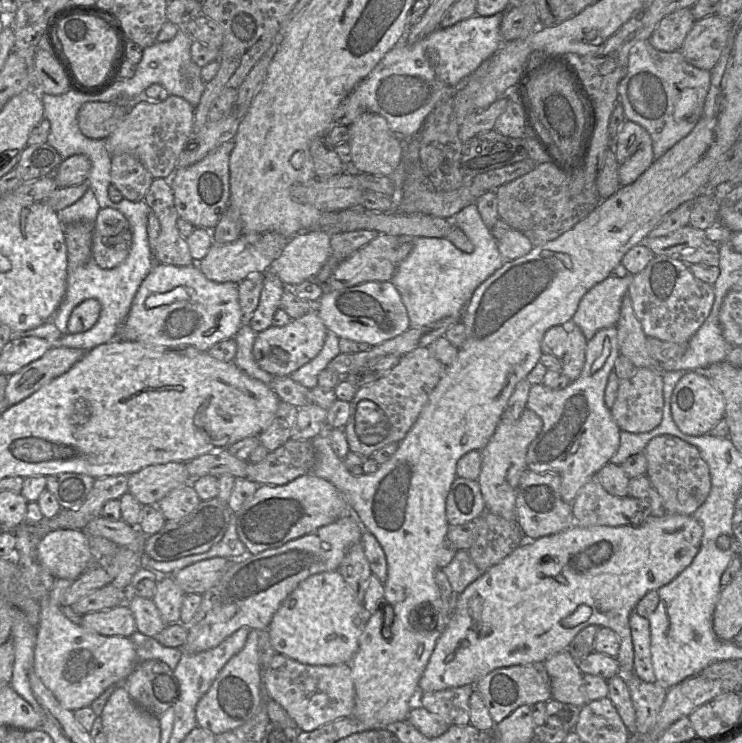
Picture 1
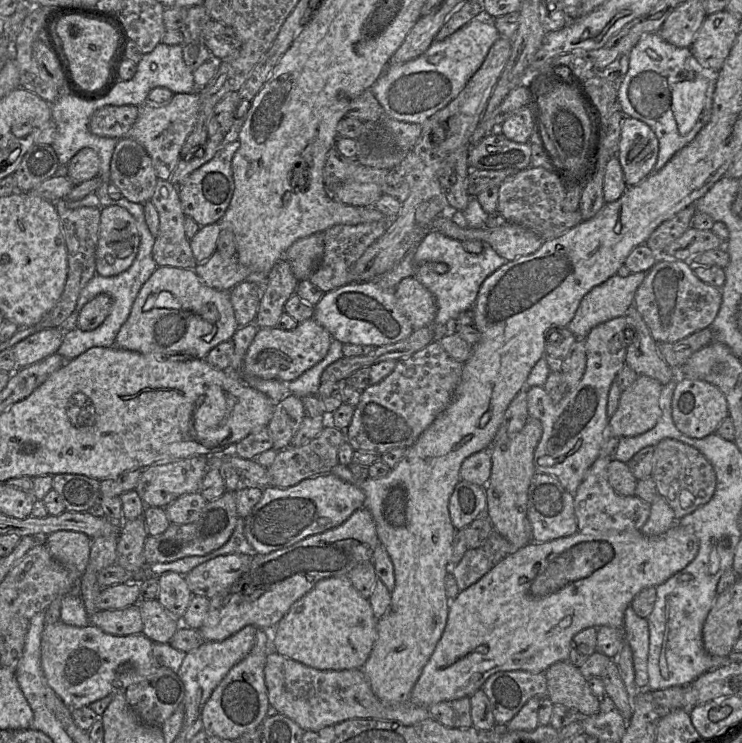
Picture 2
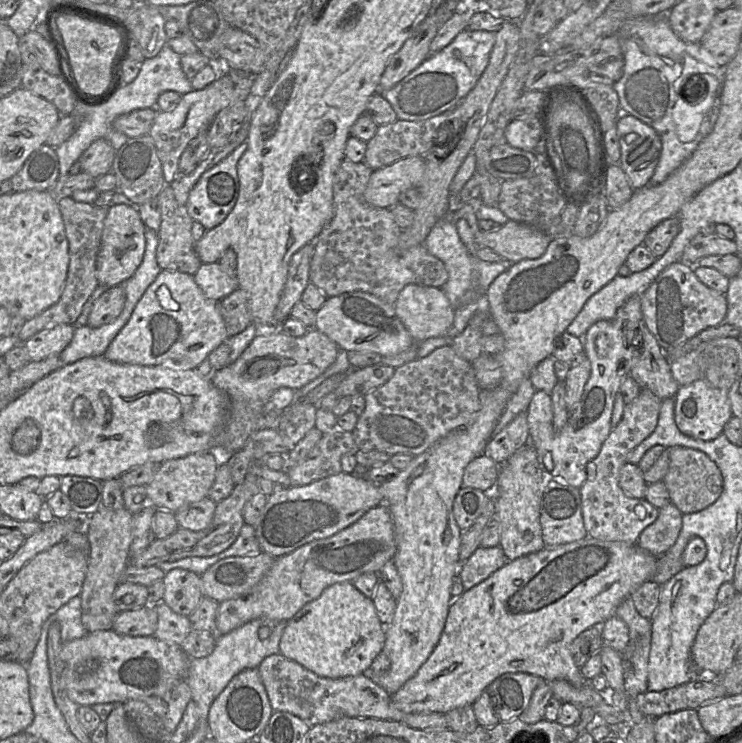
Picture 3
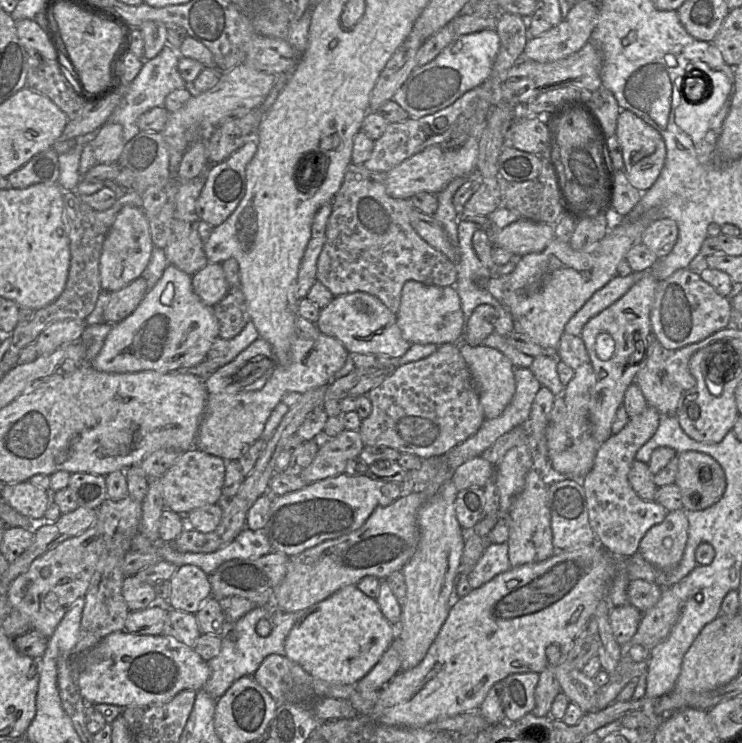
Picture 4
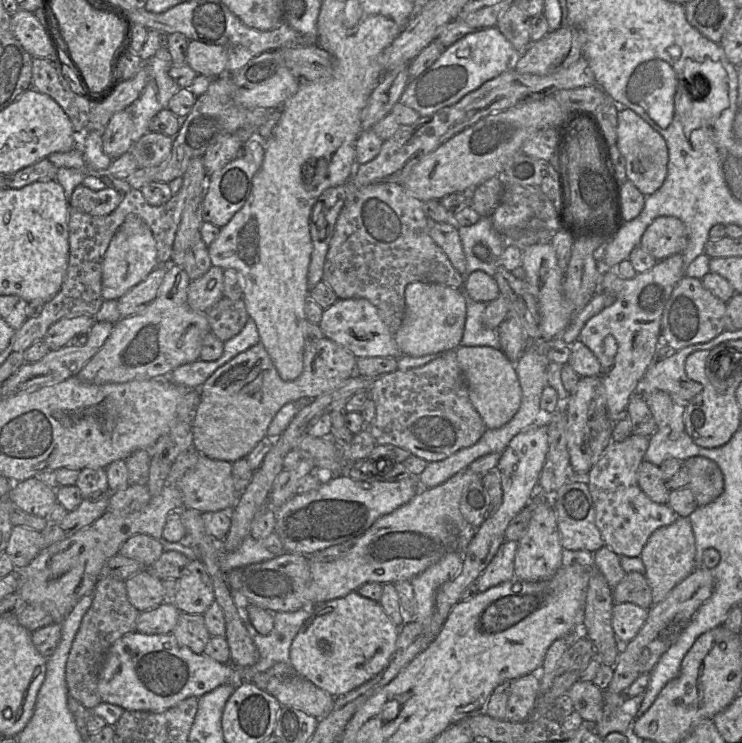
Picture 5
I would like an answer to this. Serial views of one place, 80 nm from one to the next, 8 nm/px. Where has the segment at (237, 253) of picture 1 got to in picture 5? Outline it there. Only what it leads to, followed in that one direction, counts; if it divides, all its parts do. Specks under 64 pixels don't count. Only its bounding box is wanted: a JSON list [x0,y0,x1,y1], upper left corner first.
[187,266,223,313]

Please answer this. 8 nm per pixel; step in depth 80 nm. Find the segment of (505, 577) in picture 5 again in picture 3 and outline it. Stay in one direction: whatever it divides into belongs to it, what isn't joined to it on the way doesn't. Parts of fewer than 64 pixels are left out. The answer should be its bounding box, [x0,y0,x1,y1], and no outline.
[458,546,507,591]

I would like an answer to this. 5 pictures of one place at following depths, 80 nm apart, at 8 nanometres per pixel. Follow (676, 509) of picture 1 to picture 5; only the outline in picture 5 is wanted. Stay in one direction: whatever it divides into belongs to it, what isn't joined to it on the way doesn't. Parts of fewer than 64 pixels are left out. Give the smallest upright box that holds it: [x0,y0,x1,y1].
[684,456,724,507]

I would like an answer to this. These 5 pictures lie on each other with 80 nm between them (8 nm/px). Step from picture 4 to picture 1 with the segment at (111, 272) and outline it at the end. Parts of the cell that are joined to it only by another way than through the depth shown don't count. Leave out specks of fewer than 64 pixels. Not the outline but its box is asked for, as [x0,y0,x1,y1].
[92,207,132,269]

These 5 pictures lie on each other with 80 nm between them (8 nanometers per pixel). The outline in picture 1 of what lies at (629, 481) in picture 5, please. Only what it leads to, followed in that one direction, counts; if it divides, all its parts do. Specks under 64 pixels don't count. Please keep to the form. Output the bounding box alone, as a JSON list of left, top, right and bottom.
[572,368,663,526]

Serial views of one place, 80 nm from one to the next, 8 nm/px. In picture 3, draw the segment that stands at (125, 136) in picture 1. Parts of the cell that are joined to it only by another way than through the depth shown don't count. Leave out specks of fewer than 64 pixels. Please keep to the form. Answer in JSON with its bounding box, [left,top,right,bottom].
[148,70,253,184]

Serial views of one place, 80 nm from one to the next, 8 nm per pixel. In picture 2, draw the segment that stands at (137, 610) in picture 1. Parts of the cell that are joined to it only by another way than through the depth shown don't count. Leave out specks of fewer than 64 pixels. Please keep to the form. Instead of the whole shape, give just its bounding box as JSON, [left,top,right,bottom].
[137,599,182,643]

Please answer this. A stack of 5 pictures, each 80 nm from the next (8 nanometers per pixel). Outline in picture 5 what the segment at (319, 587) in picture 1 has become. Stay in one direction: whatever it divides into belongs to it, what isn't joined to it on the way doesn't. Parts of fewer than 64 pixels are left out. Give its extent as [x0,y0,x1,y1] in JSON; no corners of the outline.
[290,591,400,697]

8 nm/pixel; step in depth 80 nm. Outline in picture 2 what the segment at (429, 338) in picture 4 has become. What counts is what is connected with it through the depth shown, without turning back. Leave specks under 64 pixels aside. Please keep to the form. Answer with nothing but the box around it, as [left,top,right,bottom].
[395,279,437,329]

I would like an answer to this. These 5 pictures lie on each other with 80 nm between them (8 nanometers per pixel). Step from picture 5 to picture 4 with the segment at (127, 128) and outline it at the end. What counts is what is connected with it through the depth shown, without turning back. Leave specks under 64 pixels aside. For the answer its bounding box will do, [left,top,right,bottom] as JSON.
[90,123,125,164]

